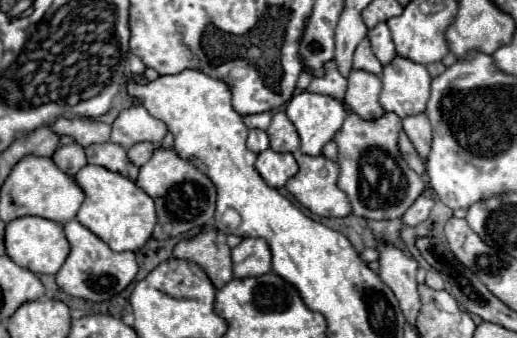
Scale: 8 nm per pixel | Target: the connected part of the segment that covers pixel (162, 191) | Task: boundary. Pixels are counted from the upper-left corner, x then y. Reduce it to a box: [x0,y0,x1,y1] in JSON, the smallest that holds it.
[135,147,217,239]

